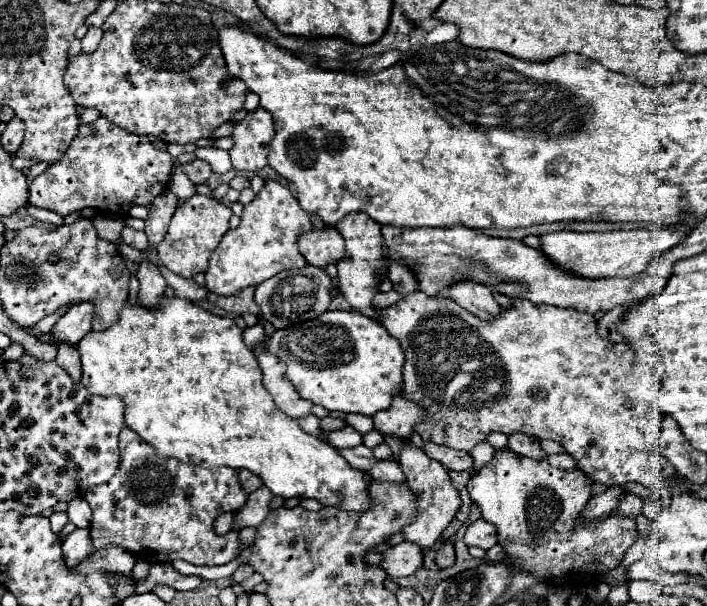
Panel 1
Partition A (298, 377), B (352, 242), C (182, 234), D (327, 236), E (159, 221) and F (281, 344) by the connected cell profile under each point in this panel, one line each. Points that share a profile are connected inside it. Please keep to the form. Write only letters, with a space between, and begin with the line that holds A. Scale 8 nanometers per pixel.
A F
B
C
D
E

